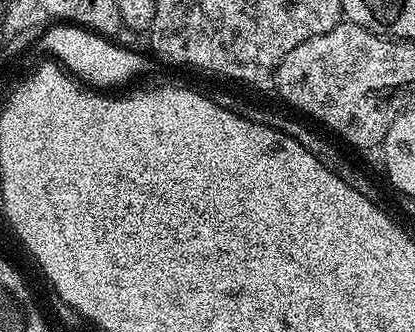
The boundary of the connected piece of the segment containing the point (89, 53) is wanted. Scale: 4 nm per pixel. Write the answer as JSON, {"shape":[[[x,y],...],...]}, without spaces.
{"shape":[[[58,22],[48,29],[40,37],[37,43],[38,49],[42,49],[47,55],[46,57],[54,58],[65,70],[71,73],[76,79],[90,87],[99,90],[113,90],[115,86],[123,86],[131,81],[135,76],[143,73],[147,68],[147,59],[138,52],[131,51],[108,37],[98,35],[97,32],[91,31],[89,28],[79,27],[68,22]]]}

